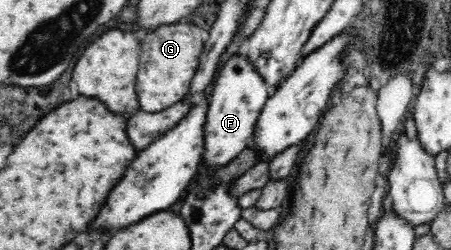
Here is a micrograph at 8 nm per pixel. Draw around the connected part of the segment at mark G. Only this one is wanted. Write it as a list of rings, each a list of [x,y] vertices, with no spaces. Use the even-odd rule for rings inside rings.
[[[187,19],[177,24],[163,24],[152,31],[143,32],[145,39],[141,39],[141,57],[136,79],[136,95],[141,111],[146,113],[164,111],[188,95],[204,48],[201,31],[202,29],[191,19]]]

